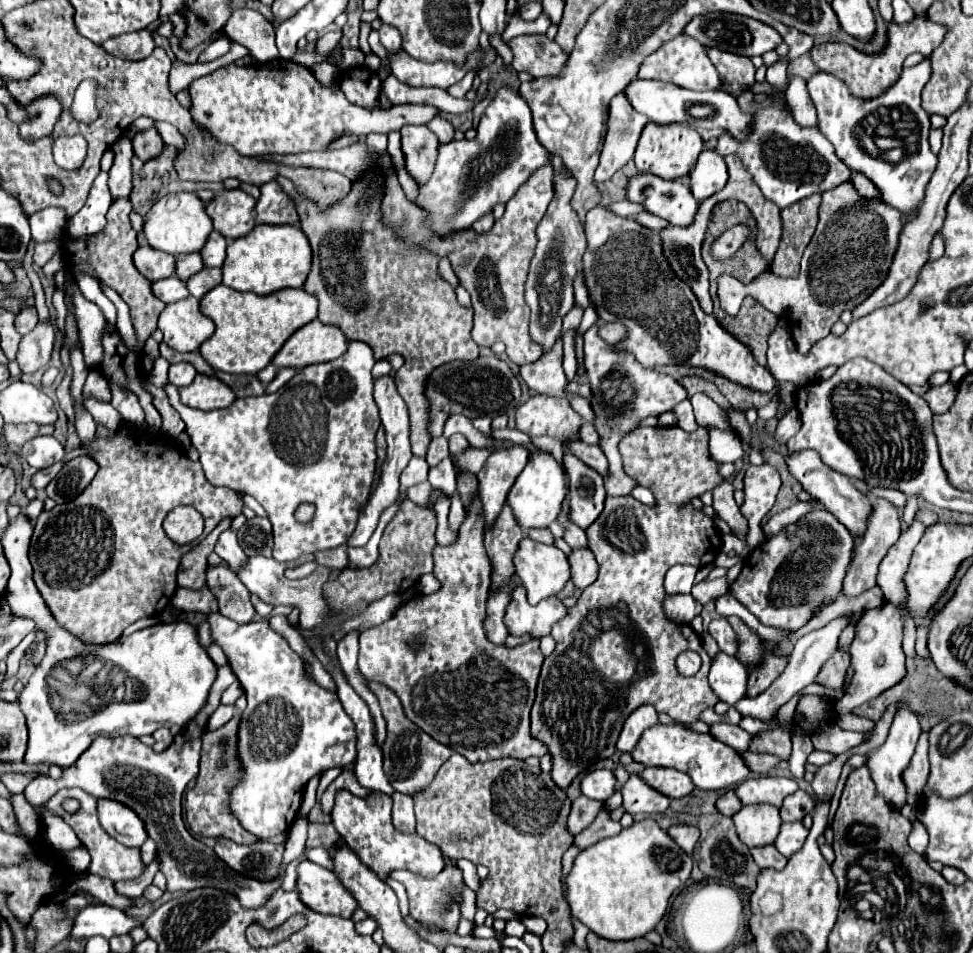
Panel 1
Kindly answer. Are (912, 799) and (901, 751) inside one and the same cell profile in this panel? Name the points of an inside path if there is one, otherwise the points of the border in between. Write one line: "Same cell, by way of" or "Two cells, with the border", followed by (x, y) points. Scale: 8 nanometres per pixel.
Two cells, with the border (906, 802), (907, 790), (903, 773), (915, 754), (922, 732)

